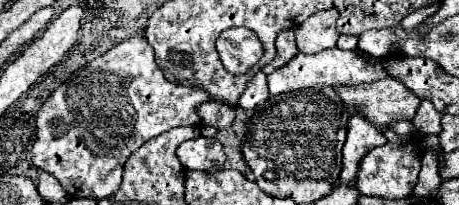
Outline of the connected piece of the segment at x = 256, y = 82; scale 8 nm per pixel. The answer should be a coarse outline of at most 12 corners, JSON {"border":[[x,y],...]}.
{"border":[[258,72],[240,96],[244,110],[264,104],[270,98],[266,74]]}

